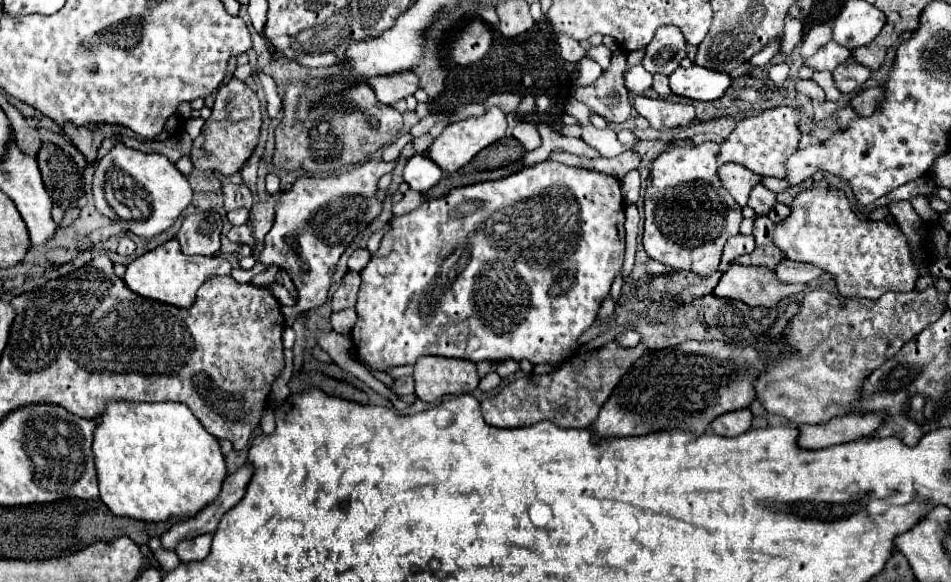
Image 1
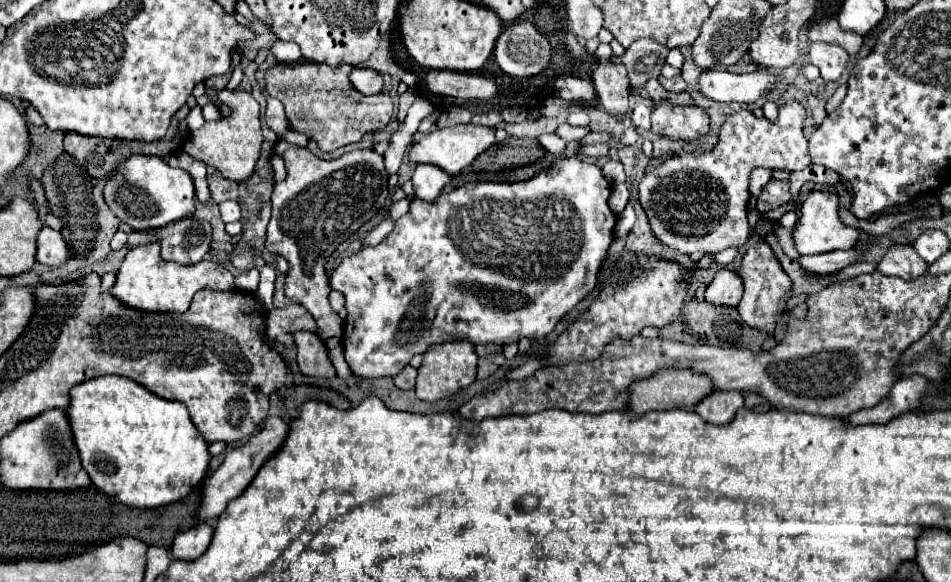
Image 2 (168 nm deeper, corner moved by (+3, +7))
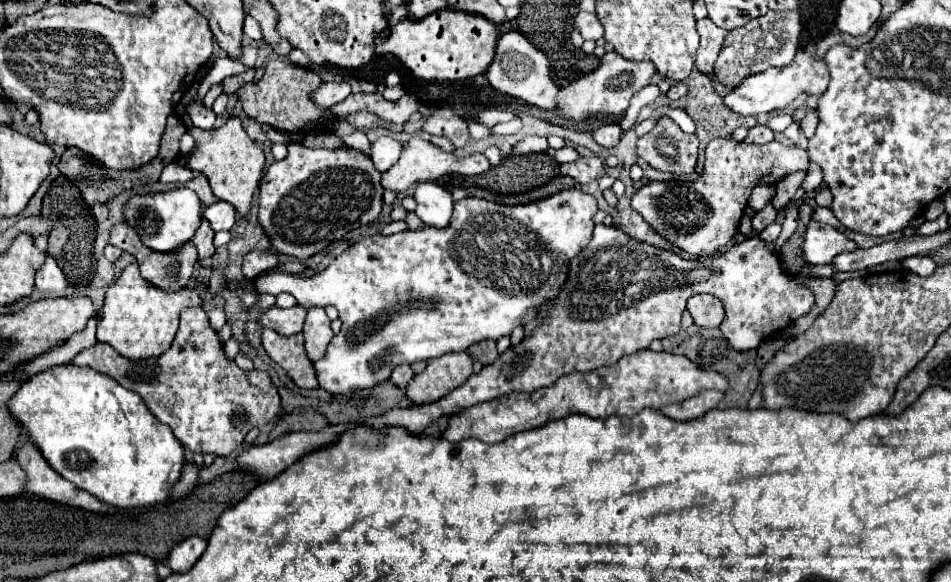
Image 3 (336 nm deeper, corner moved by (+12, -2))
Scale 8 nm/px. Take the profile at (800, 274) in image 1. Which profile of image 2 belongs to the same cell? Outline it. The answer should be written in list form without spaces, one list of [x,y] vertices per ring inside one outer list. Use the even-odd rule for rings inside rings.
[[[848,250],[848,252],[828,252],[828,254],[816,254],[816,256],[800,256],[798,264],[814,274],[832,274],[838,272],[842,268],[846,268],[848,264],[852,264],[860,254],[858,250]]]

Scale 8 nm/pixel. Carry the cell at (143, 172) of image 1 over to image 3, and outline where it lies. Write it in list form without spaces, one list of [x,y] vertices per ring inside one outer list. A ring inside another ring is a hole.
[[[187,187],[155,195],[135,195],[125,209],[125,221],[141,233],[139,237],[149,249],[159,253],[171,253],[173,249],[179,249],[181,245],[189,243],[197,227],[201,225],[201,219],[201,201],[197,193]]]

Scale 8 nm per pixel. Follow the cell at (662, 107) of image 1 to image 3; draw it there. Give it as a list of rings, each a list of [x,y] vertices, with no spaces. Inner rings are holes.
[[[669,117],[659,119],[655,129],[637,141],[637,157],[657,171],[693,173],[697,167],[699,139],[687,135]]]

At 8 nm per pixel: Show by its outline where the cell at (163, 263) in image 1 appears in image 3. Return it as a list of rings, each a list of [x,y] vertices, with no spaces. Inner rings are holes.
[[[131,263],[123,269],[121,277],[107,289],[103,317],[97,323],[97,341],[111,345],[117,353],[135,363],[159,357],[163,349],[169,349],[177,333],[179,313],[197,305],[201,305],[201,297],[195,289],[181,289],[169,293],[159,287],[153,287],[139,275],[139,267]]]

